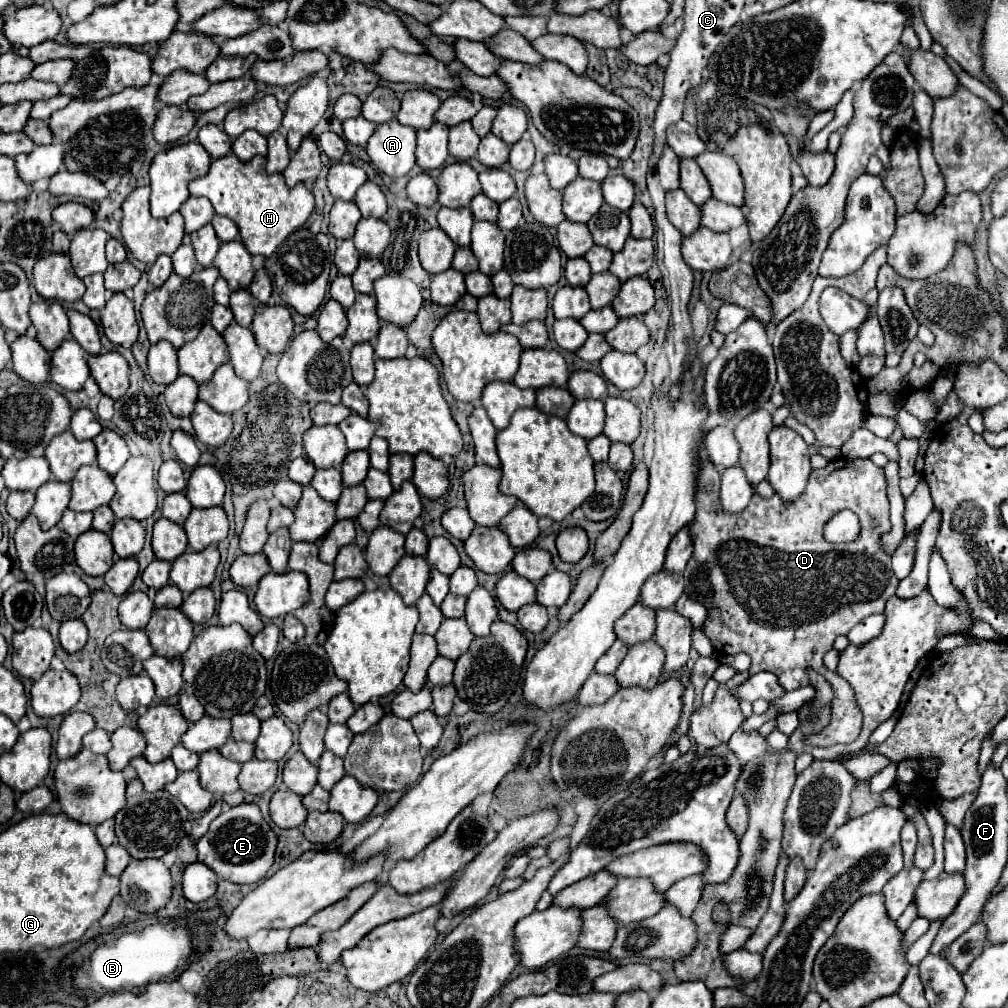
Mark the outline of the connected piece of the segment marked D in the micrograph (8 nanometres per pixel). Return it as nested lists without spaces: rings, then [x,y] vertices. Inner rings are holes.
[[[702,456],[700,492],[696,496],[696,518],[692,520],[694,554],[684,570],[686,594],[706,606],[710,618],[704,632],[718,654],[744,652],[752,658],[750,674],[762,670],[774,672],[780,686],[790,692],[808,686],[806,668],[812,666],[822,676],[828,674],[822,658],[832,650],[834,638],[848,634],[860,620],[884,612],[884,604],[894,596],[898,578],[892,572],[890,556],[882,548],[880,534],[890,532],[889,501],[886,496],[884,470],[870,458],[836,458],[822,470],[812,470],[808,488],[796,504],[784,506],[778,496],[762,500],[758,494],[738,512],[726,512],[720,502],[720,474]],[[840,510],[852,510],[860,518],[860,534],[852,542],[832,544],[824,540],[826,522]]]

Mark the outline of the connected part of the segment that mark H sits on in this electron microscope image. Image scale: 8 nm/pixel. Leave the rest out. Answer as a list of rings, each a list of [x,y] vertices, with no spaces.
[[[226,154],[224,158],[212,160],[210,172],[202,178],[192,180],[190,194],[204,196],[214,204],[216,214],[228,216],[236,222],[242,242],[250,254],[270,256],[292,232],[304,226],[310,218],[316,200],[310,188],[302,182],[288,188],[282,174],[266,174],[266,158],[256,156],[250,162],[242,162],[236,154]]]

